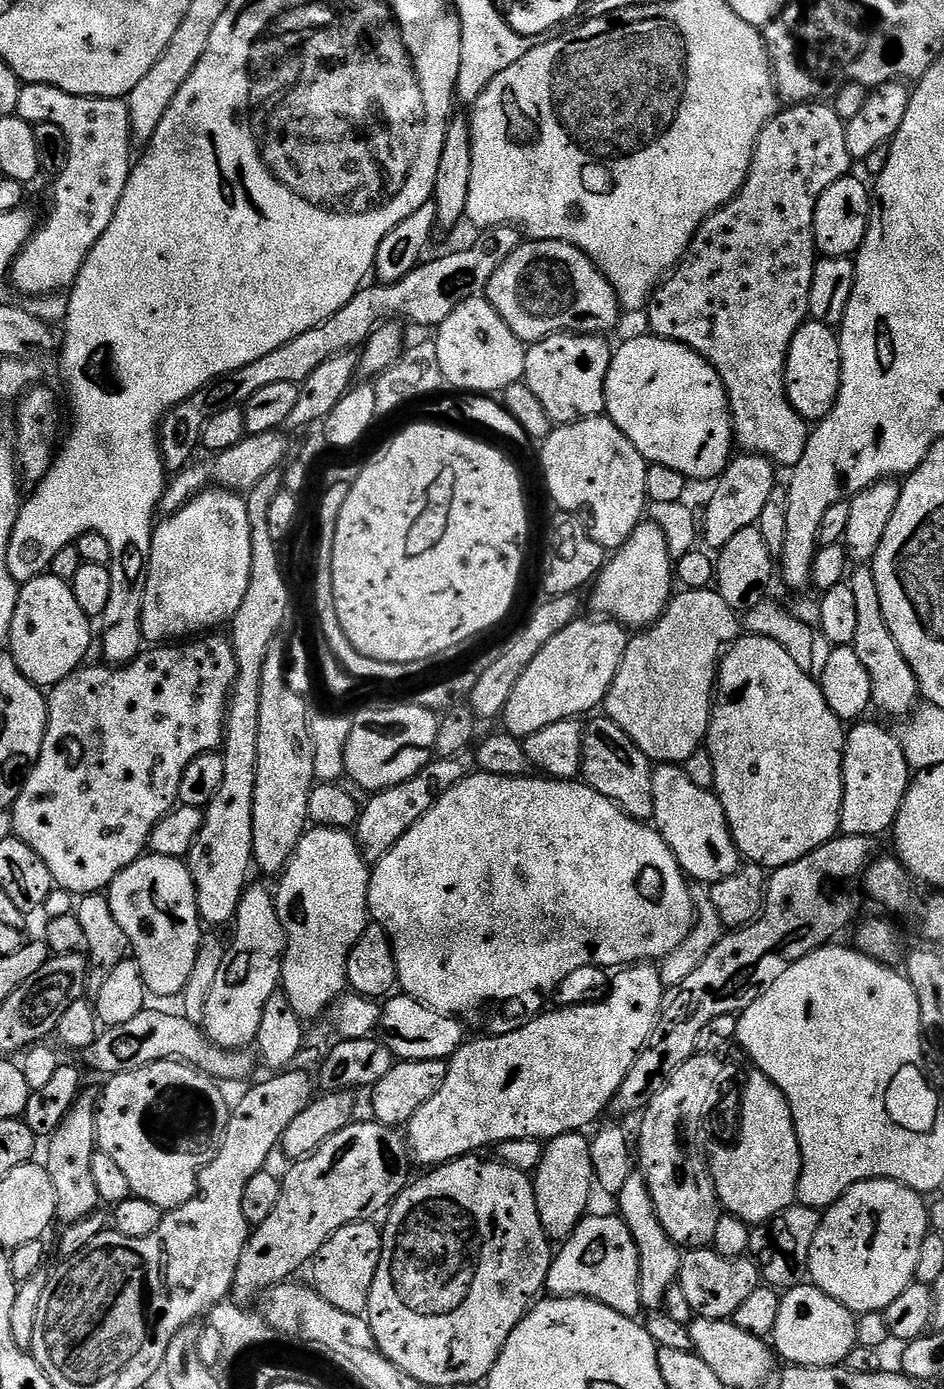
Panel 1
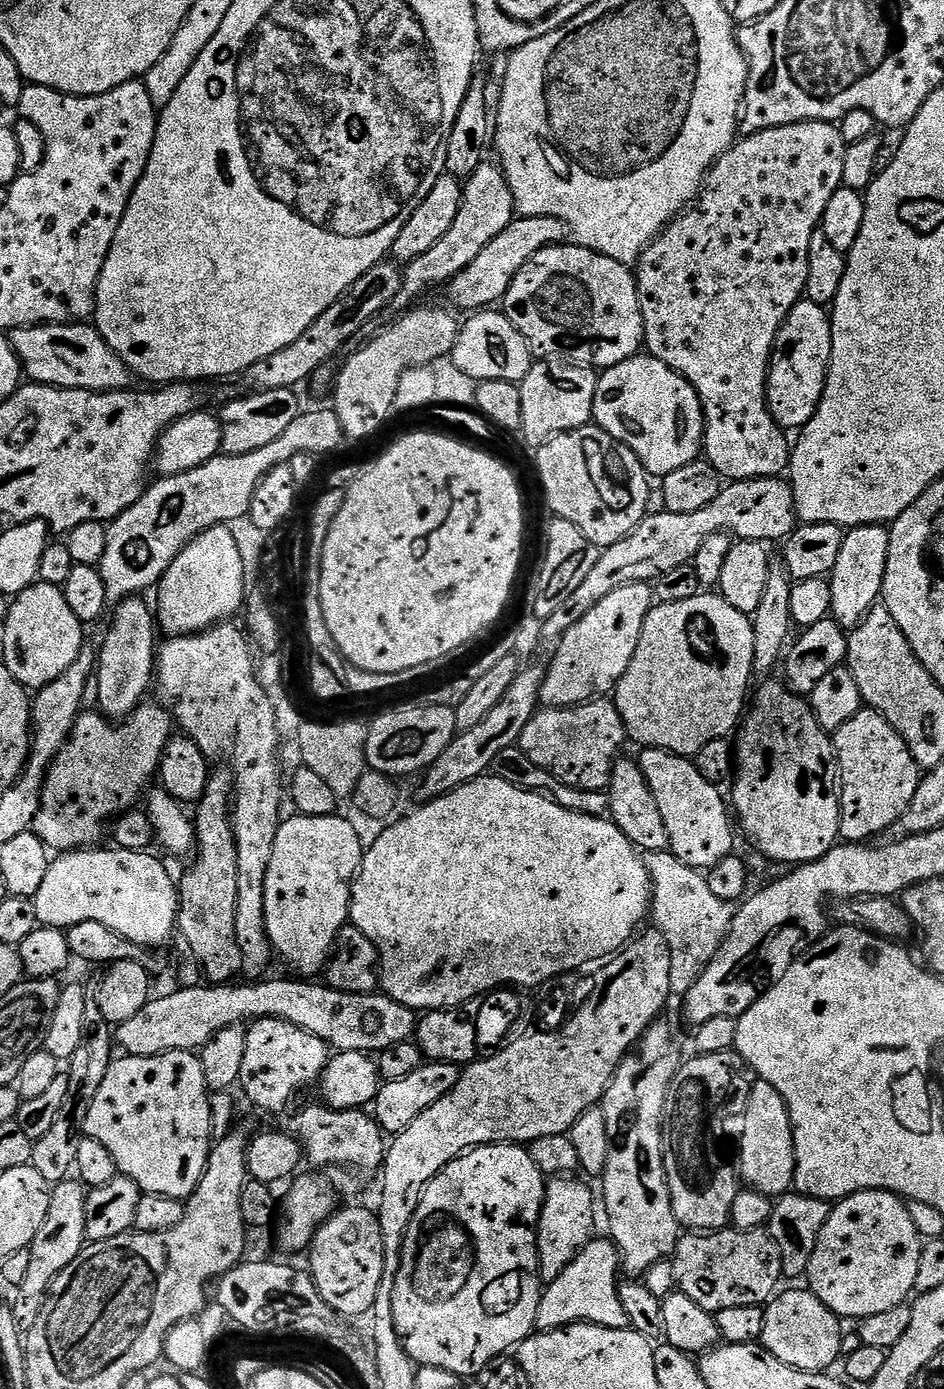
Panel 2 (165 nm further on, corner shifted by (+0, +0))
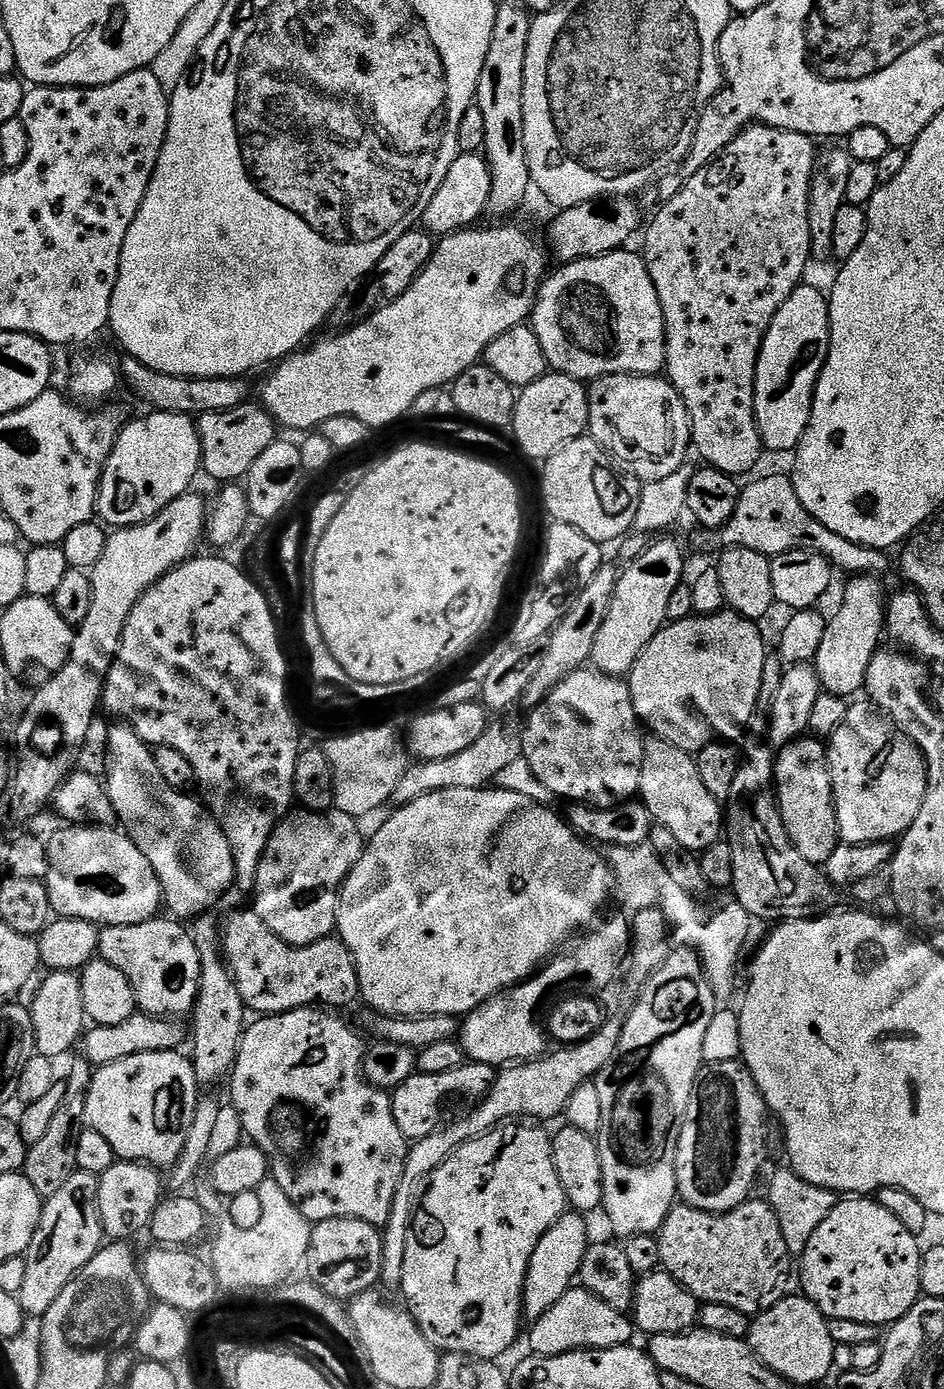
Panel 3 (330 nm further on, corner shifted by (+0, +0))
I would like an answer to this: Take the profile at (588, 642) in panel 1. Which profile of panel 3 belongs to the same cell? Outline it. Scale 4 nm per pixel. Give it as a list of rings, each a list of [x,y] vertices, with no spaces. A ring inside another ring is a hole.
[[[656,540],[649,543],[639,556],[627,561],[628,569],[621,571],[616,578],[614,598],[610,602],[610,610],[606,610],[606,618],[598,629],[598,638],[594,638],[594,650],[591,663],[595,671],[605,672],[608,676],[627,677],[631,672],[634,662],[638,662],[638,654],[646,650],[650,638],[658,634],[668,620],[668,607],[670,606],[670,594],[680,585],[686,576],[686,555],[680,549],[676,540]]]

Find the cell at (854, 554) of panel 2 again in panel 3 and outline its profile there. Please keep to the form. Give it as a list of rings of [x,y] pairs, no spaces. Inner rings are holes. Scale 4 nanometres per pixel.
[[[856,574],[844,588],[840,609],[830,616],[826,634],[822,634],[822,646],[814,661],[820,687],[835,696],[852,698],[864,687],[866,666],[881,647],[880,635],[886,632],[886,595],[881,581],[871,574]]]

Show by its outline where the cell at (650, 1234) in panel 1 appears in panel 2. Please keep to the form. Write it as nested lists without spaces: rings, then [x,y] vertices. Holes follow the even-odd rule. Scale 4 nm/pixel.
[[[657,1020],[641,1036],[638,1051],[624,1057],[602,1101],[606,1134],[610,1134],[610,1158],[602,1177],[602,1208],[604,1204],[608,1211],[607,1235],[620,1251],[620,1267],[628,1278],[643,1278],[654,1262],[669,1259],[682,1235],[664,1165],[666,1098],[682,1055],[680,1036],[666,1020]]]

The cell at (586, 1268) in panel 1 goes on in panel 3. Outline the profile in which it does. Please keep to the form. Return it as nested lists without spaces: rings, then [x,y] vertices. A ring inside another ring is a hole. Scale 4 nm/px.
[[[573,1286],[542,1318],[531,1321],[532,1333],[528,1336],[531,1355],[557,1356],[567,1352],[582,1352],[586,1348],[617,1348],[623,1344],[631,1345],[634,1324],[625,1313],[606,1306],[602,1298],[590,1294],[585,1288]]]

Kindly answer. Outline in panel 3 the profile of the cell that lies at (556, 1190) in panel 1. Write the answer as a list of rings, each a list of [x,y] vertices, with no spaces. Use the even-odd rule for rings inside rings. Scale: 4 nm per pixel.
[[[575,1210],[565,1211],[554,1226],[538,1242],[534,1254],[530,1258],[530,1266],[524,1283],[524,1310],[522,1313],[525,1321],[531,1322],[542,1318],[562,1294],[566,1294],[577,1283],[580,1275],[582,1260],[586,1258],[590,1247],[588,1240],[588,1224],[583,1215]]]

